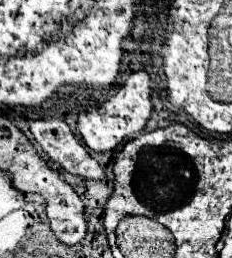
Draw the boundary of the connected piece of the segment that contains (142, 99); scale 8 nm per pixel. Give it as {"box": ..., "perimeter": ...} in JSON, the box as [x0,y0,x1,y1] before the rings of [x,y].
{"box":[78,71,152,153],"perimeter":[[[136,71],[124,81],[124,85],[120,87],[120,91],[114,97],[110,97],[108,101],[104,101],[98,107],[92,107],[86,113],[80,113],[78,115],[78,133],[80,133],[82,141],[86,143],[86,147],[92,151],[98,151],[98,153],[106,153],[106,151],[116,149],[126,137],[140,135],[152,113],[150,95],[152,95],[152,89],[150,89],[148,73]]]}

